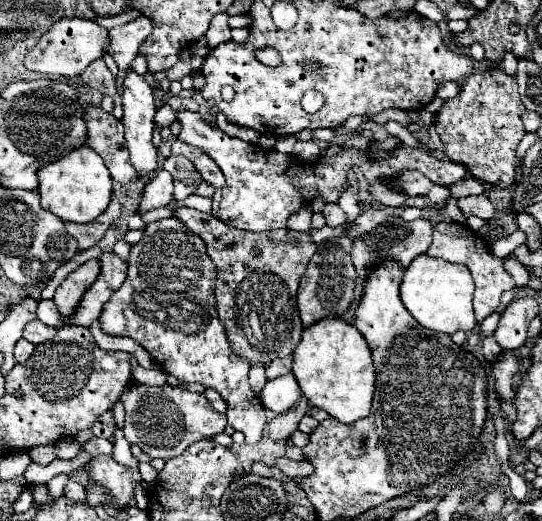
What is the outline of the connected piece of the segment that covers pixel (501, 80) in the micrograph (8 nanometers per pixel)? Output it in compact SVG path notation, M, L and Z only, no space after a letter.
M502 66L486 68L470 74L462 82L460 94L444 102L444 106L436 112L434 126L446 146L448 160L466 164L478 180L510 188L516 182L516 148L526 134L522 122L524 110L516 76L508 76Z

